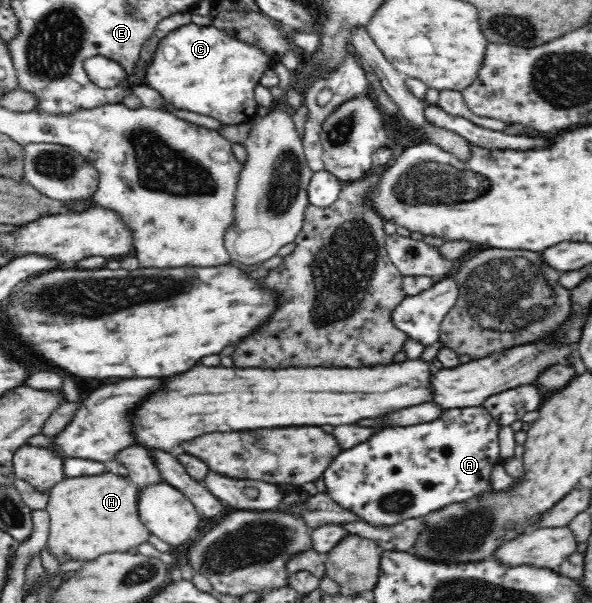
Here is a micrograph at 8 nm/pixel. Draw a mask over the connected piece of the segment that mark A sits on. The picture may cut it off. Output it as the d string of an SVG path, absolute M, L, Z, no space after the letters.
M464 407L455 409L445 409L440 416L433 421L423 422L423 424L415 424L405 428L387 428L377 431L369 440L357 444L354 448L341 451L338 456L329 464L325 470L322 480L326 485L326 493L330 499L333 499L339 507L353 512L359 517L359 521L365 521L371 526L393 526L402 523L404 520L412 518L423 518L429 515L430 512L441 510L455 503L464 503L473 497L477 497L480 493L492 490L491 474L496 465L501 464L499 451L499 432L502 426L487 410L482 407Z

